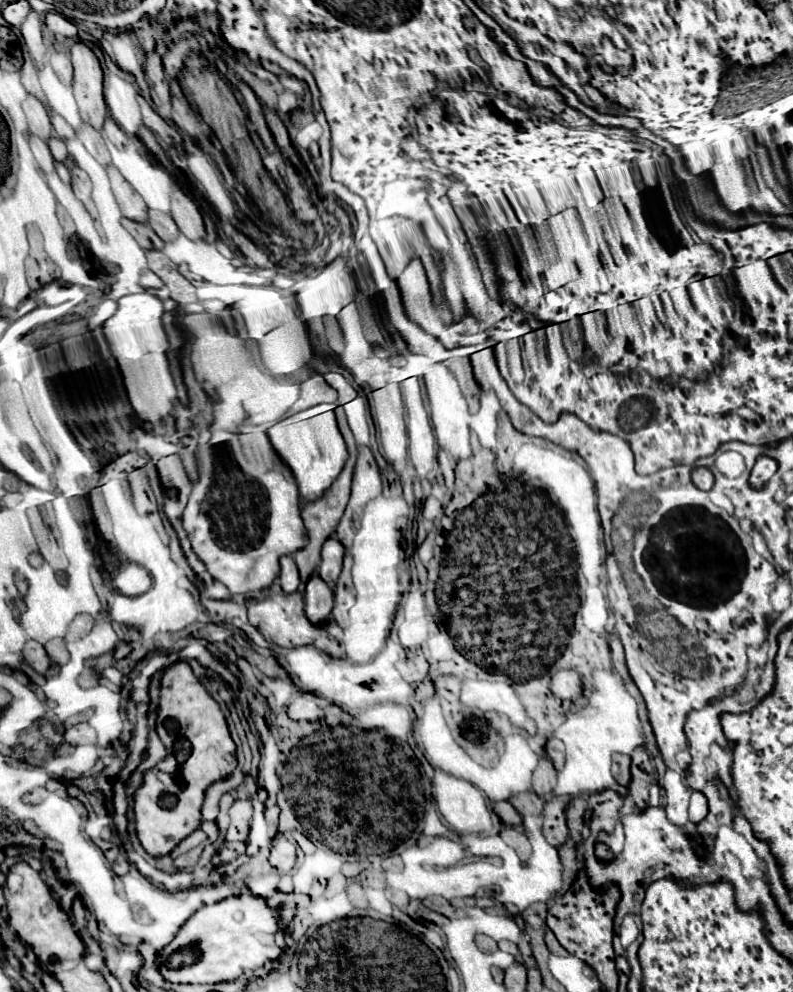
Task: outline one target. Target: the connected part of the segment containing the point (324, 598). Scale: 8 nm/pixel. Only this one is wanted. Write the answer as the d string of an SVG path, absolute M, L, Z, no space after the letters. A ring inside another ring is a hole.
M315 573L305 583L305 613L311 623L325 623L333 609L331 587Z

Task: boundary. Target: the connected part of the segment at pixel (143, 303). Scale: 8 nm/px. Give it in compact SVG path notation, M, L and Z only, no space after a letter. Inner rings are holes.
M141 289L139 293L125 295L119 301L119 309L113 317L109 317L103 323L105 337L109 341L109 347L119 363L119 369L123 373L125 389L131 401L133 411L143 421L161 421L165 415L173 413L173 403L177 397L173 377L169 371L169 363L165 357L165 351L169 347L165 329L161 325L161 317L165 313L163 299L149 293L147 289Z

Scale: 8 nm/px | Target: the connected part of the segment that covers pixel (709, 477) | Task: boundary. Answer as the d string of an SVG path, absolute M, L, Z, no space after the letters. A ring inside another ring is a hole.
M695 467L691 477L693 477L693 483L703 491L709 491L713 487L713 483L715 483L715 475L707 467Z

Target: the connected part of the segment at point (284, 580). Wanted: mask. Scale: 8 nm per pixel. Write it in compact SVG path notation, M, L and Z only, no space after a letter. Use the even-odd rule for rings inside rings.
M285 555L281 559L281 587L285 593L293 593L297 591L301 585L301 579L299 579L299 569L295 567L295 561L293 557Z

